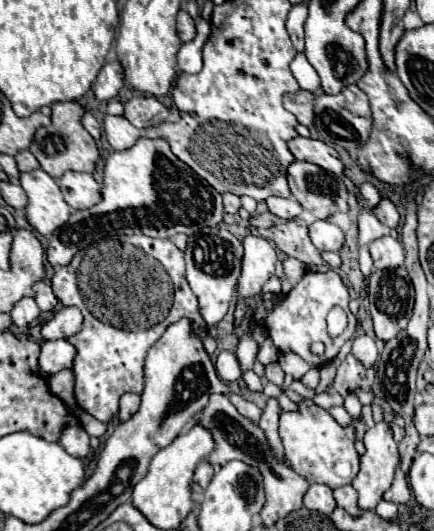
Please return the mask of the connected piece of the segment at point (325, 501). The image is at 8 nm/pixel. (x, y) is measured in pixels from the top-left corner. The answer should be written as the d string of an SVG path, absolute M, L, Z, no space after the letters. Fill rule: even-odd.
M310 484L308 492L304 494L304 506L320 514L332 514L332 510L336 508L336 502L334 502L332 490L326 484Z

